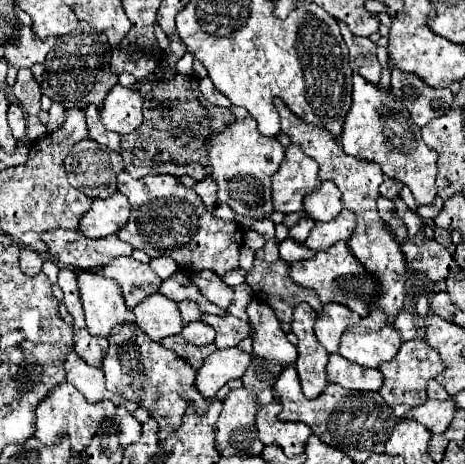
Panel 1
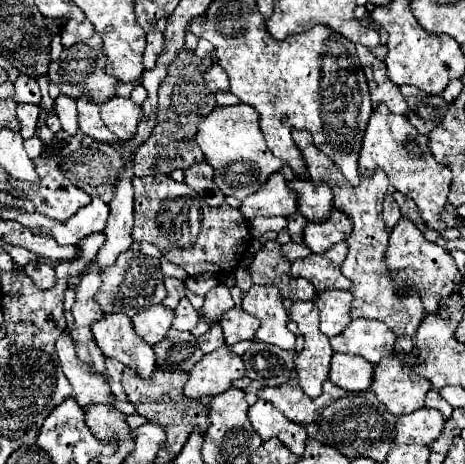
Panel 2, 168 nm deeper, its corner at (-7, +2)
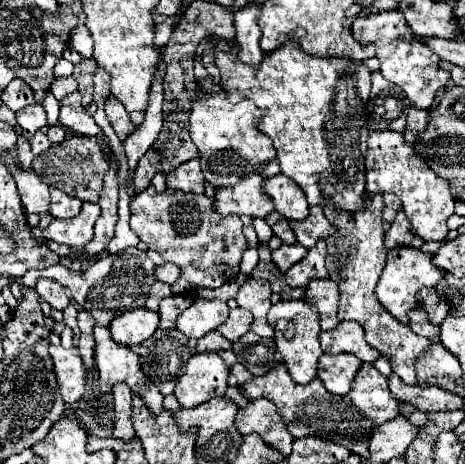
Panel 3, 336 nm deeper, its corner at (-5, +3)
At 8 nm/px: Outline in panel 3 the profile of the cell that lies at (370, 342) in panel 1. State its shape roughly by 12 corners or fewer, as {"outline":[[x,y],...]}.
{"outline":[[340,322],[320,342],[326,354],[348,352],[376,362],[380,352],[366,342],[362,326]]}

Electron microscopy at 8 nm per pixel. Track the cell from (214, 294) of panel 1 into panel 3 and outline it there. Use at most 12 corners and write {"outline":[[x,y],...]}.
{"outline":[[194,300],[176,328],[200,338],[226,322],[228,304]]}

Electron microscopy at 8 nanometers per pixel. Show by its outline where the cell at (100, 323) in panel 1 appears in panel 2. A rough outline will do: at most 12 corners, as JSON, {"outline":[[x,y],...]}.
{"outline":[[104,315],[92,323],[96,345],[144,379],[154,351],[140,341],[130,317]]}

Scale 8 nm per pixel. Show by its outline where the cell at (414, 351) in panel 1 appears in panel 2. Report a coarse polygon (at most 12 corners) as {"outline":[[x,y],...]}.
{"outline":[[414,355],[374,365],[370,389],[394,415],[424,405],[428,379],[410,371]]}

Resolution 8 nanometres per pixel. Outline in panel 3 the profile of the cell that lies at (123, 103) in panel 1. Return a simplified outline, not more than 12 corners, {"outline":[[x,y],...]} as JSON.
{"outline":[[108,96],[104,110],[120,140],[134,132],[124,104]]}

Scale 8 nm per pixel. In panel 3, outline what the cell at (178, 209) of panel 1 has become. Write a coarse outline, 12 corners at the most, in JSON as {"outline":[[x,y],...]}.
{"outline":[[150,184],[130,228],[180,266],[174,294],[238,276],[242,220]]}

